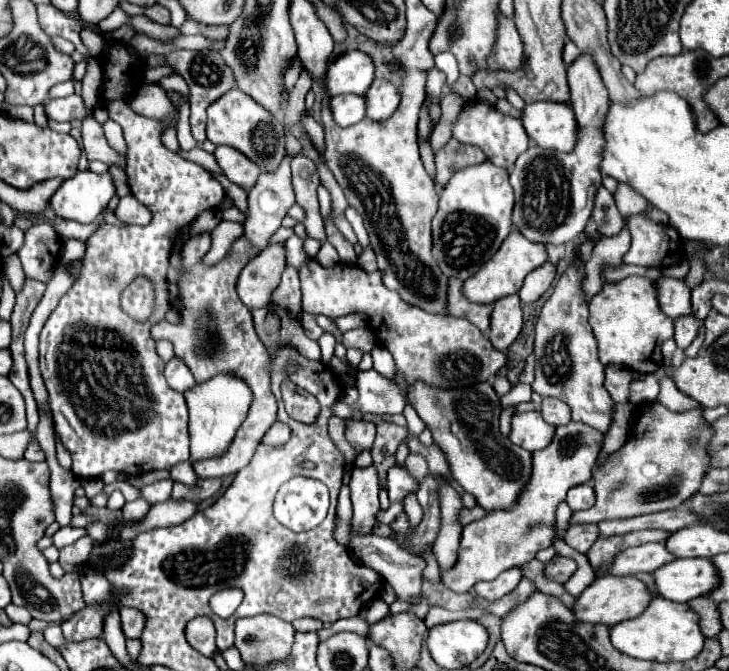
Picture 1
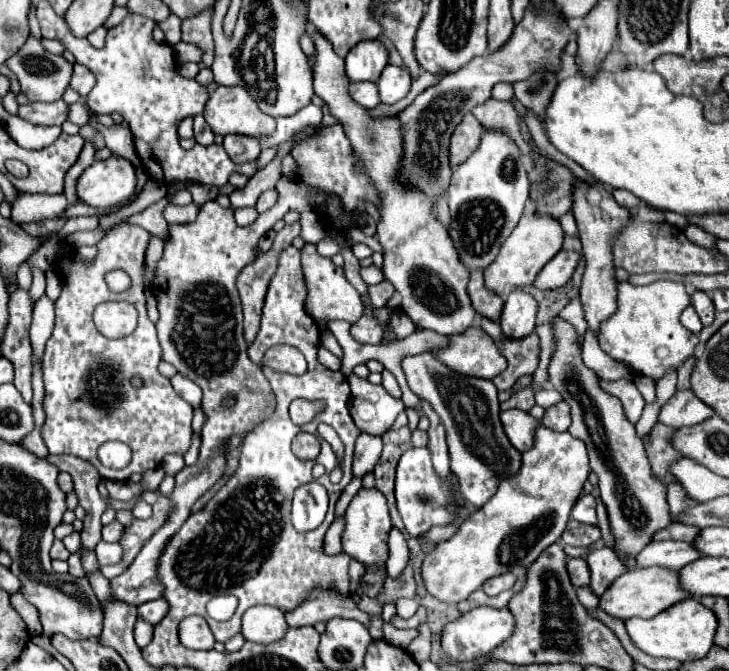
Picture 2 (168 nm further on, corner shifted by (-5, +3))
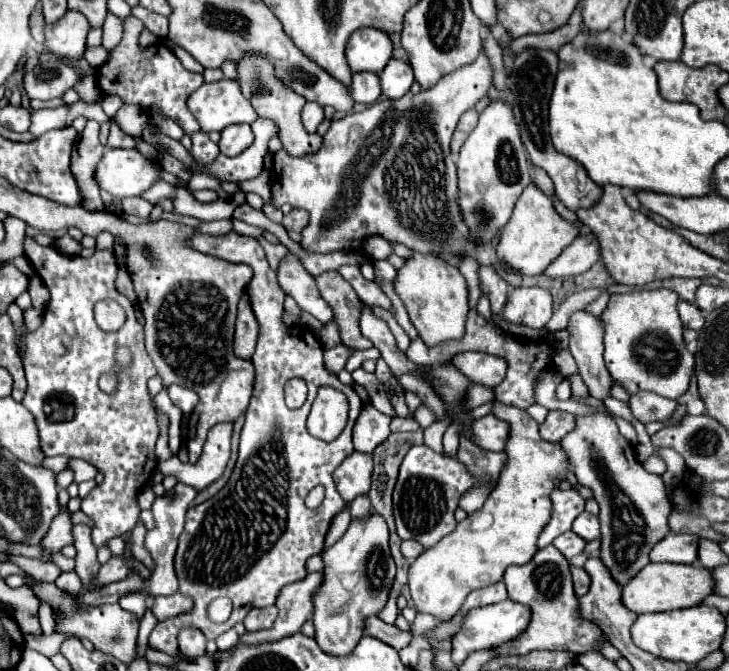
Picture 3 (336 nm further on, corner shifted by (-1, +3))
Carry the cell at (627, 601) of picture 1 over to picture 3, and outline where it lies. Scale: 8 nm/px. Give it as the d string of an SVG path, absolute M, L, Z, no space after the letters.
M648 564L624 586L622 602L636 614L692 608L704 602L704 598L712 592L712 586L712 570L708 568L696 568L690 564Z

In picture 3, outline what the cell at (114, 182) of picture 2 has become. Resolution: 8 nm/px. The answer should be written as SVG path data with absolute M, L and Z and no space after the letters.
M134 148L106 150L96 170L98 186L118 200L140 196L158 180L160 166Z

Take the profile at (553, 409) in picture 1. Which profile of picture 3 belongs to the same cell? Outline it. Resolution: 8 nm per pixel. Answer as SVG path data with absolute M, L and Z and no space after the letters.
M548 412L544 424L540 424L540 436L548 442L560 442L568 432L576 428L576 418L566 412Z

